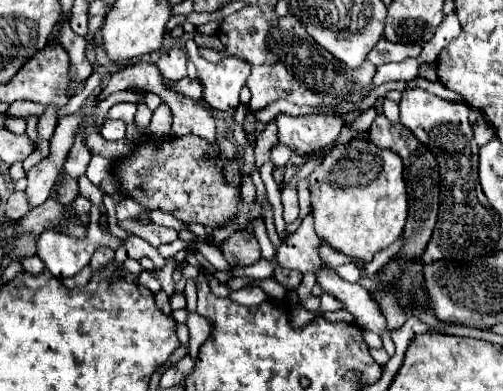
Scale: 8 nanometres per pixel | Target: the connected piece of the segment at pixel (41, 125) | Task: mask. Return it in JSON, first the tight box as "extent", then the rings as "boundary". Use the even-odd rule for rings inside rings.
{"extent":[38,106,56,138],"boundary":[[[48,106],[46,112],[40,116],[40,122],[38,122],[38,134],[42,138],[50,138],[54,134],[54,128],[56,128],[56,108],[54,106]]]}

